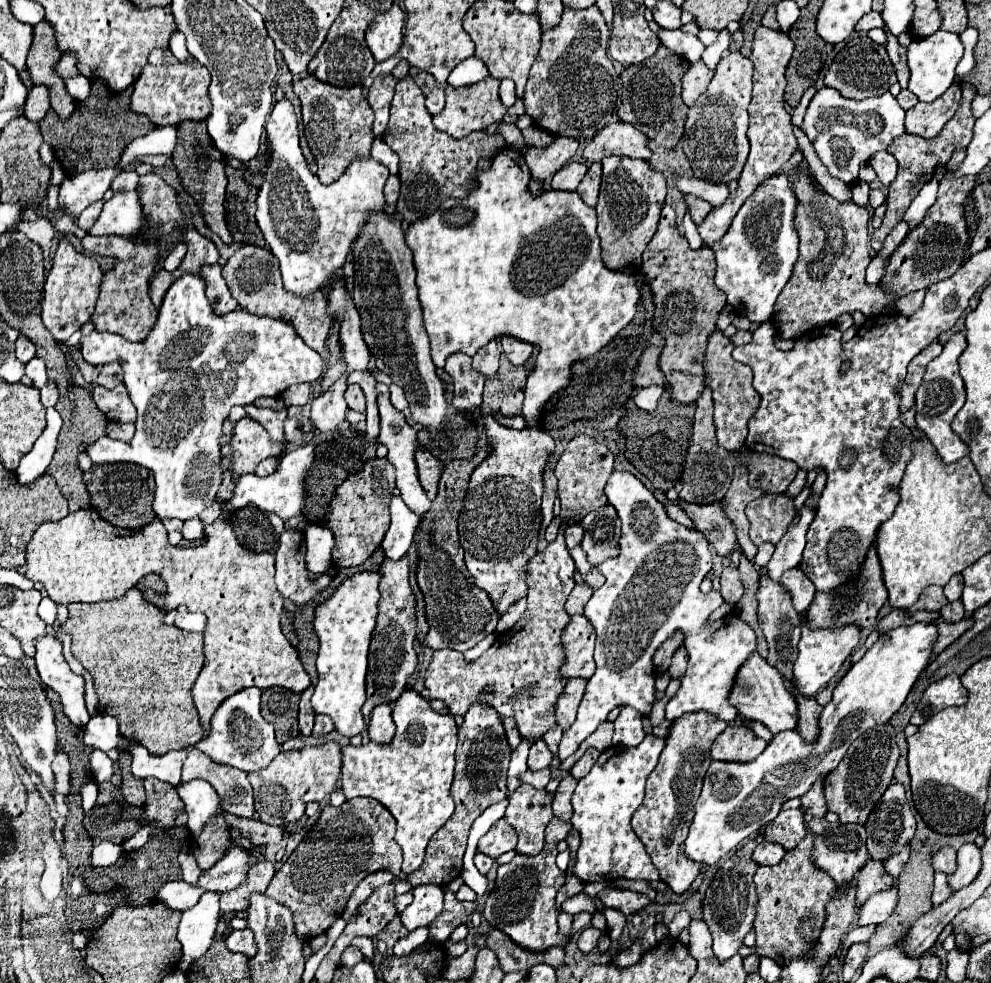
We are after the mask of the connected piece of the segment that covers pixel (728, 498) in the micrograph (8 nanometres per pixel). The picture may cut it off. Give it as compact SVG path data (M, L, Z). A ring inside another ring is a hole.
M739 463L735 467L735 475L733 475L733 481L731 481L731 487L729 491L725 493L725 499L723 499L723 509L727 513L727 517L731 517L731 521L735 523L737 527L737 543L739 543L739 549L753 561L755 553L757 553L757 547L751 543L751 539L747 537L747 517L745 517L745 507L749 501L761 497L763 491L761 489L755 489L747 483L747 469L743 463Z

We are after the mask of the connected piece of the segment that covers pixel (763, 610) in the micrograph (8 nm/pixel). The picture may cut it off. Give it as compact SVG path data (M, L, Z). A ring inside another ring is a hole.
M763 575L763 577L759 579L757 601L759 601L759 623L761 623L763 635L765 635L765 639L767 639L767 645L769 645L767 663L773 665L787 681L791 681L791 679L793 679L791 667L793 667L793 661L795 661L795 657L797 657L797 643L799 643L799 637L801 637L799 613L793 609L791 597L789 597L787 591L783 589L783 585L771 581L767 575Z

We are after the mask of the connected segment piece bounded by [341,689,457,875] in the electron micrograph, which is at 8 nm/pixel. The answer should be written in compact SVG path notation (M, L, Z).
M405 689L397 703L393 705L393 721L397 725L397 733L393 743L389 745L377 745L377 743L363 743L359 747L347 745L343 747L343 777L341 777L341 789L345 793L345 799L355 797L373 797L379 803L383 803L391 815L397 821L397 833L395 841L403 849L403 873L413 873L419 863L425 857L425 847L435 831L439 831L445 821L453 815L453 799L449 795L451 781L453 781L453 767L455 759L453 753L457 747L457 723L455 717L450 714L439 715L435 713L427 699L423 699L415 689Z

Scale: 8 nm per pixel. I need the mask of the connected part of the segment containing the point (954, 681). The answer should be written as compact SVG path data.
M951 673L927 687L927 691L921 697L921 703L917 705L911 723L923 725L929 717L943 711L945 707L953 705L965 705L967 703L967 689L961 685L959 675Z

